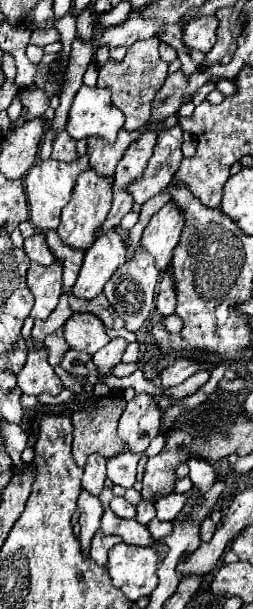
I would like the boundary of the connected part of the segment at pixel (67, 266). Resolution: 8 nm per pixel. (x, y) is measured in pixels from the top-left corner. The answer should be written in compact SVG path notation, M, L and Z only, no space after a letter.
M44 231L44 237L46 237L48 247L56 255L56 259L62 263L64 289L70 289L78 279L78 273L80 273L80 267L82 267L82 259L84 259L84 251L76 251L76 249L70 249L68 245L64 245L56 231Z

